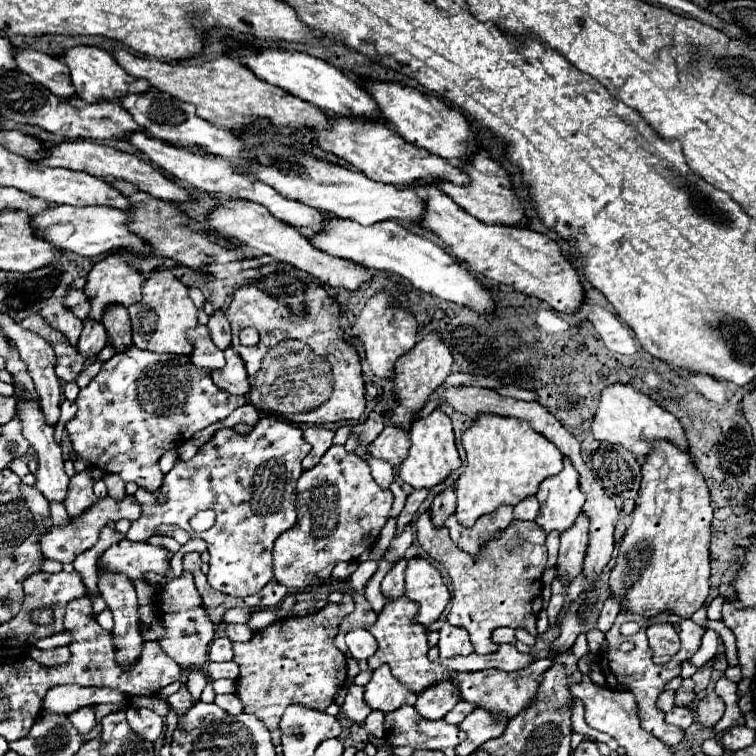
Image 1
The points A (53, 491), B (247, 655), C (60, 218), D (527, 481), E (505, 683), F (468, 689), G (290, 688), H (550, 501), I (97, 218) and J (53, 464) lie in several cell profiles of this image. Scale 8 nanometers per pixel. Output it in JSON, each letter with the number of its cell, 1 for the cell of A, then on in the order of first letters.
{"A":1,"B":2,"C":3,"D":4,"E":5,"F":5,"G":2,"H":6,"I":3,"J":1}

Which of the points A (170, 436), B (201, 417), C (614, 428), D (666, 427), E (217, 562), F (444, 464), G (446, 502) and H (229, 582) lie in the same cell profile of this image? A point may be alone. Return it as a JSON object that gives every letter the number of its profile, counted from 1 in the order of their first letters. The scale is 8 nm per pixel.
{"A":1,"B":1,"C":2,"D":2,"E":3,"F":4,"G":5,"H":3}

